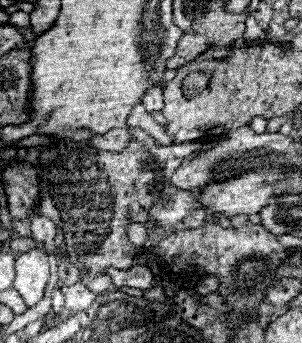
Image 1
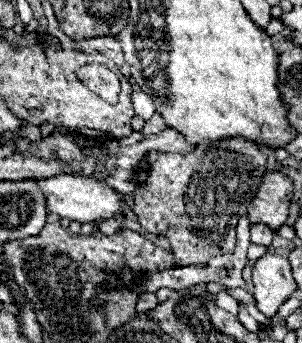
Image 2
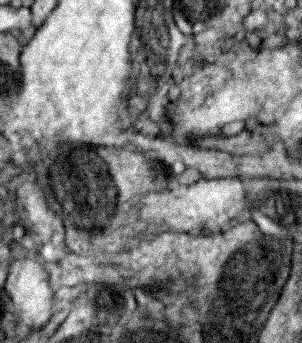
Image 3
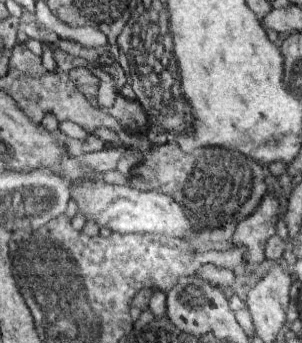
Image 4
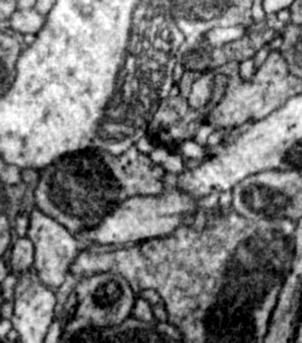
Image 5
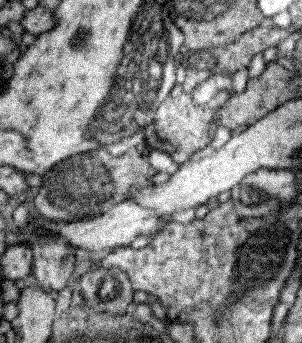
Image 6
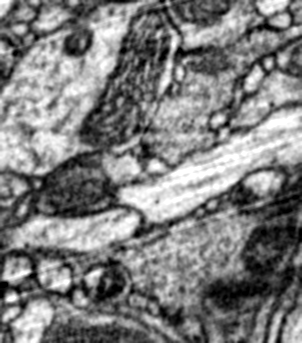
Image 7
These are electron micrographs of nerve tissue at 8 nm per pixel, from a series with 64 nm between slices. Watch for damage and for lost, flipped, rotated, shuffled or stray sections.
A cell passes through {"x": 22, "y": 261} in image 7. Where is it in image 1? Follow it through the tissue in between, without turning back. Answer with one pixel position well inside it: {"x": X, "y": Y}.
{"x": 44, "y": 231}

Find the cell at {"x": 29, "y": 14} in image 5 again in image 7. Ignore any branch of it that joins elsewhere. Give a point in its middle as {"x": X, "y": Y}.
{"x": 51, "y": 16}

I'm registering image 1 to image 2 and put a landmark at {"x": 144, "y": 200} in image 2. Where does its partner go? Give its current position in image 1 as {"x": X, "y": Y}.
{"x": 157, "y": 200}

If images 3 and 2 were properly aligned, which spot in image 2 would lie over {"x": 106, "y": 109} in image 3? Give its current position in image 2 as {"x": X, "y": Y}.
{"x": 195, "y": 109}

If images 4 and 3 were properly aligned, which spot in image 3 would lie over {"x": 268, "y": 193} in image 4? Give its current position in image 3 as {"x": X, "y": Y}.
{"x": 33, "y": 193}

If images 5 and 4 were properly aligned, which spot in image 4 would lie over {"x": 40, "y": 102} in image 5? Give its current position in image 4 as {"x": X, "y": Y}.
{"x": 261, "y": 102}

